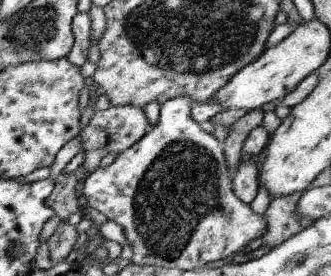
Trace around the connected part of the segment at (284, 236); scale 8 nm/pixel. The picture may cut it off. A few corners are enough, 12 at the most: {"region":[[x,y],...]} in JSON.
{"region":[[302,192],[270,198],[267,232],[241,252],[270,250],[314,221],[295,214]]}

